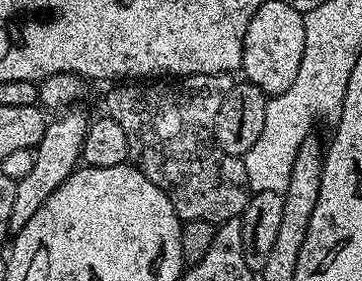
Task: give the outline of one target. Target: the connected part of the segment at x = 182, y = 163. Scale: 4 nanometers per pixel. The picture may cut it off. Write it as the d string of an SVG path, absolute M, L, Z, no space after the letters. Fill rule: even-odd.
M231 74L185 75L171 81L124 81L104 99L107 118L118 121L126 133L129 160L141 173L174 205L181 220L210 221L217 225L243 215L250 188L244 160L239 155L231 155L222 150L214 137L214 117L218 117L226 93L234 85Z

